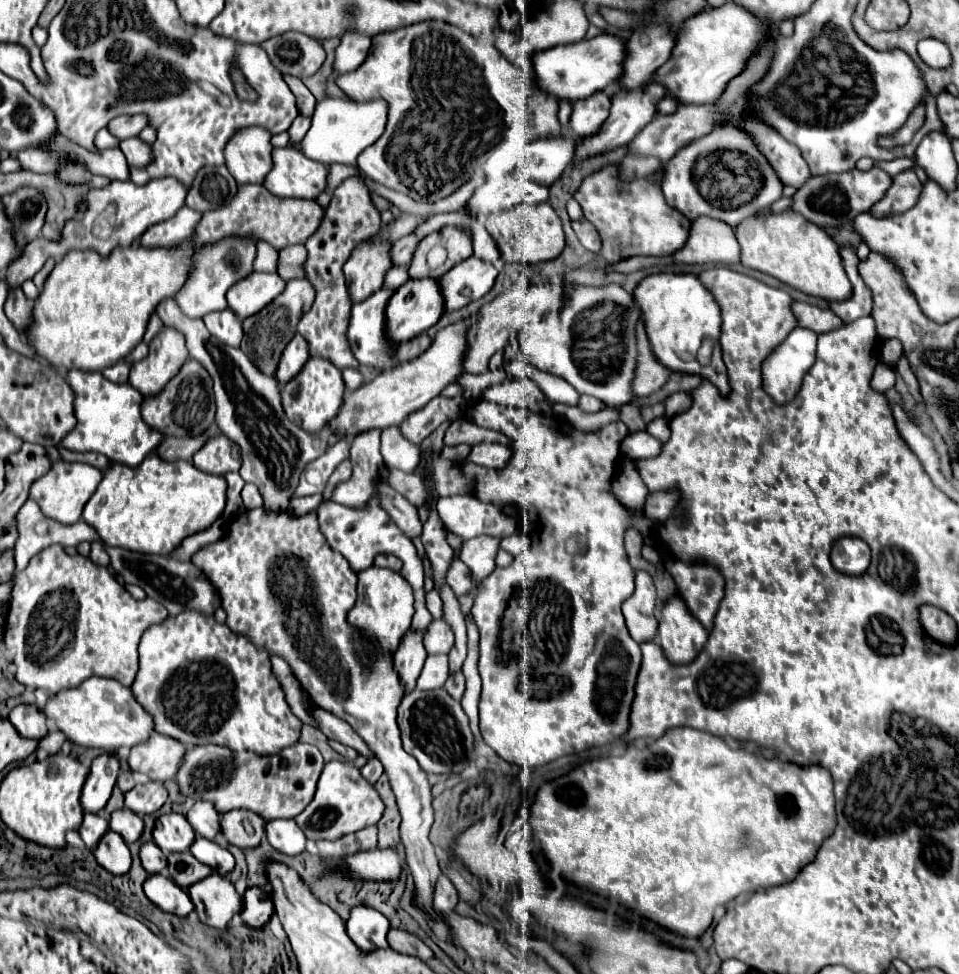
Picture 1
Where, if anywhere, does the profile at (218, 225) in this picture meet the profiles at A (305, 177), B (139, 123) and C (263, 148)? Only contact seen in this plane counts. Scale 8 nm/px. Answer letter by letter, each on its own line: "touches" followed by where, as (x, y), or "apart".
A: touches (285, 196)
B: apart
C: touches (250, 183)

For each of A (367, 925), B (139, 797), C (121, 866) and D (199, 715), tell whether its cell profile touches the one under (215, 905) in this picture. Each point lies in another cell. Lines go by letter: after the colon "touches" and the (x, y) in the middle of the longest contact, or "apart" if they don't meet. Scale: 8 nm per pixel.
A: apart
B: apart
C: apart
D: apart

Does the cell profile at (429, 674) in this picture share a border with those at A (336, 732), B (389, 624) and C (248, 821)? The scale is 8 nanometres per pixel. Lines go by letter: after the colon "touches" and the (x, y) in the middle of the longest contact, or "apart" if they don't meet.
A: apart
B: apart
C: apart

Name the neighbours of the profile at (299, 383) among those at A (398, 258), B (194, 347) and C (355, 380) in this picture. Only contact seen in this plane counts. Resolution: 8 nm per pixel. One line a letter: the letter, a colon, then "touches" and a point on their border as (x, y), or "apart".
A: apart
B: touches (292, 421)
C: touches (343, 381)

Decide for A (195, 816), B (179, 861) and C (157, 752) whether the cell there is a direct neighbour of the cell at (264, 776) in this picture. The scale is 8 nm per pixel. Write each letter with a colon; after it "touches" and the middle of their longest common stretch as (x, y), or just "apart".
A: touches (211, 803)
B: apart
C: touches (182, 762)

